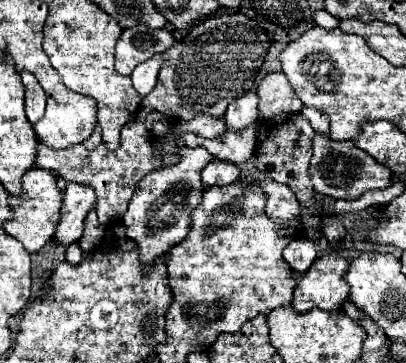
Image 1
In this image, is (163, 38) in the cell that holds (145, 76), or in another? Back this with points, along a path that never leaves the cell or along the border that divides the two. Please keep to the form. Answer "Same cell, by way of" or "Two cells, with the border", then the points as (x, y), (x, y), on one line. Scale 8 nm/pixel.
Two cells, with the border (130, 77), (132, 75), (132, 72), (141, 63), (147, 62), (156, 54), (162, 54)

